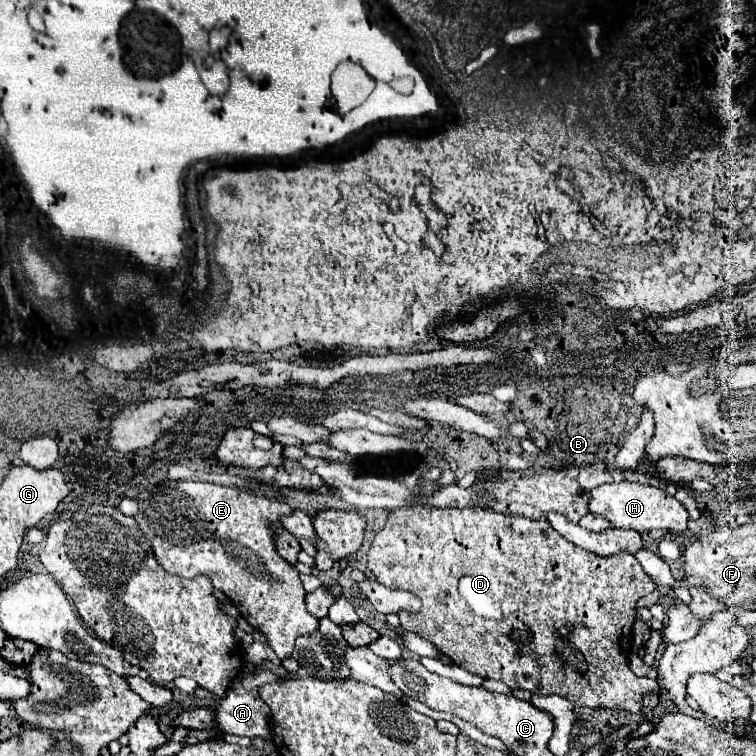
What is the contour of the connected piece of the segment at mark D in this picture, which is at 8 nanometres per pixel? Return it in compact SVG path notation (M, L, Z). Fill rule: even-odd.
M404 507L404 509L394 509L392 517L388 519L386 527L376 535L372 541L372 547L368 551L368 569L374 573L376 581L390 587L390 589L406 589L416 593L422 599L422 609L420 613L400 613L400 627L404 631L412 631L426 641L434 643L440 653L448 655L454 665L460 665L462 669L480 675L482 679L494 679L506 683L512 691L514 689L526 689L532 691L532 695L562 695L568 701L572 701L578 707L610 707L610 709L622 709L628 713L640 713L642 709L642 695L646 691L654 691L658 683L654 679L640 679L632 673L628 667L630 659L630 649L632 649L632 627L636 621L636 609L638 609L638 599L652 593L658 585L652 581L652 577L640 567L638 559L630 553L618 553L610 557L600 557L588 551L582 551L574 543L566 541L562 535L558 535L548 523L544 521L532 521L520 515L502 515L494 511L484 511L484 509L440 509L440 507ZM510 629L534 631L534 641L528 645L514 643L508 633Z

